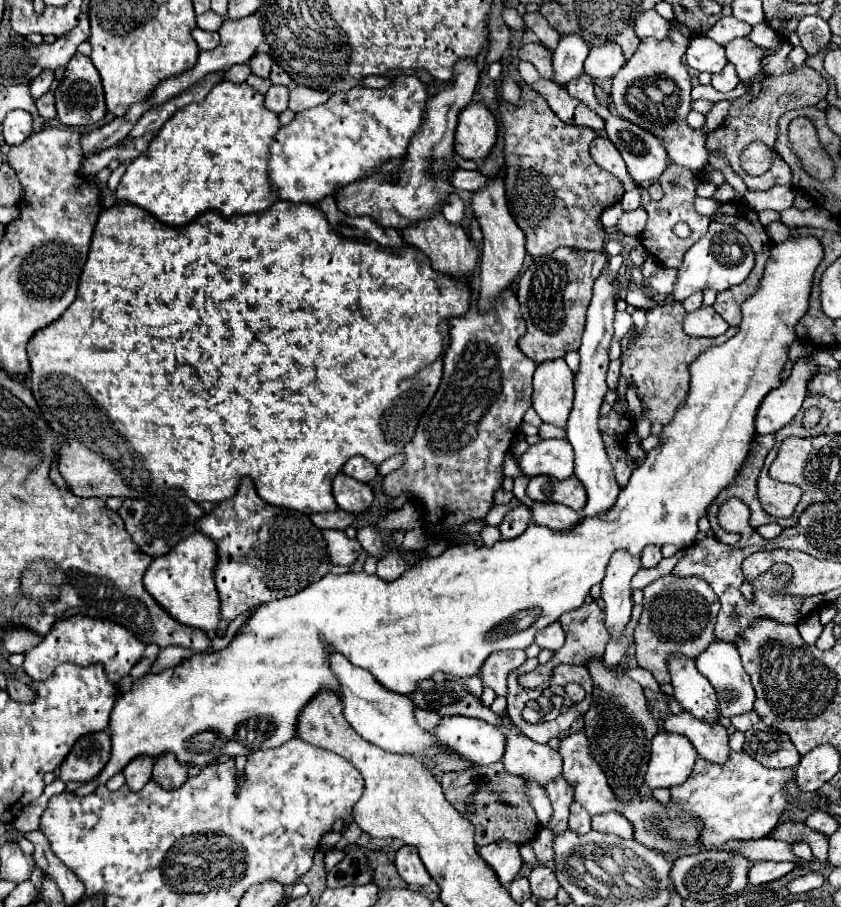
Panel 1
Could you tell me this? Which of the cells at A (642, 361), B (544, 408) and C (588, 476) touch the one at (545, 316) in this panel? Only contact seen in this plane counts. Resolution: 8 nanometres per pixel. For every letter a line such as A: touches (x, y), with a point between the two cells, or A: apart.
A: apart
B: touches (550, 360)
C: touches (587, 309)

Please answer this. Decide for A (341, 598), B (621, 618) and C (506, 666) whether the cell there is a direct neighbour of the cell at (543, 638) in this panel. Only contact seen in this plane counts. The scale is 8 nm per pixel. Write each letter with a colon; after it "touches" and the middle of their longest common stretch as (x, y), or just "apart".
A: touches (543, 628)
B: apart
C: apart

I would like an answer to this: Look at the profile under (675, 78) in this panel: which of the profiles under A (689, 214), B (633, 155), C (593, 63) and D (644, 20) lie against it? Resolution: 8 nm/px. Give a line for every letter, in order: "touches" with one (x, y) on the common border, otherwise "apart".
A: touches (687, 168)
B: touches (647, 130)
C: touches (618, 70)
D: touches (656, 38)

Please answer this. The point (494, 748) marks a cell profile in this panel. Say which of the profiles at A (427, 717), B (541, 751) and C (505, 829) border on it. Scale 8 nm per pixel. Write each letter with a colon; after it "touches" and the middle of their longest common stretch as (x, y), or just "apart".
A: touches (438, 724)
B: touches (504, 747)
C: touches (488, 764)

